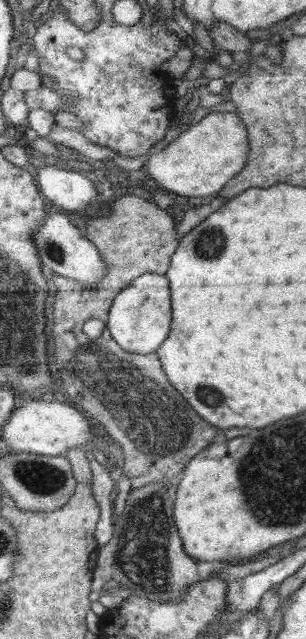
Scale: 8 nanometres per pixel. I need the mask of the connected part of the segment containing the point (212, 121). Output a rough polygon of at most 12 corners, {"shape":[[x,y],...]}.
{"shape":[[211,112],[143,168],[162,189],[209,199],[245,167],[248,131]]}

